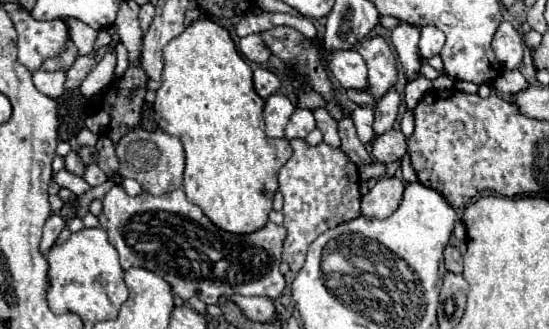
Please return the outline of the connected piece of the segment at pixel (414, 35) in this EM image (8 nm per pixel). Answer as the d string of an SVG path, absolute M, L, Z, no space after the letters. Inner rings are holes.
M400 21L392 29L392 45L406 69L408 81L418 75L418 69L422 65L422 57L418 53L418 41L420 41L420 29L416 25Z

